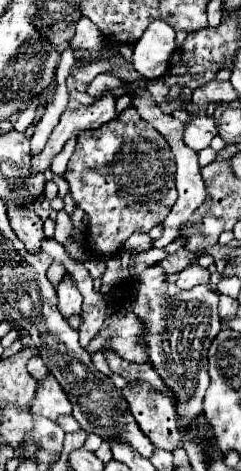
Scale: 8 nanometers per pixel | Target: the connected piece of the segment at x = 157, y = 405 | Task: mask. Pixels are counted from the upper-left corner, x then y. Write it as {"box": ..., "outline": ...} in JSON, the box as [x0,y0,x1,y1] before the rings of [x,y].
{"box":[122,381,180,451],"outline":[[[146,381],[126,383],[122,395],[128,401],[128,409],[138,427],[148,435],[152,445],[174,451],[180,443],[180,431],[176,429],[176,409],[172,401]]]}

